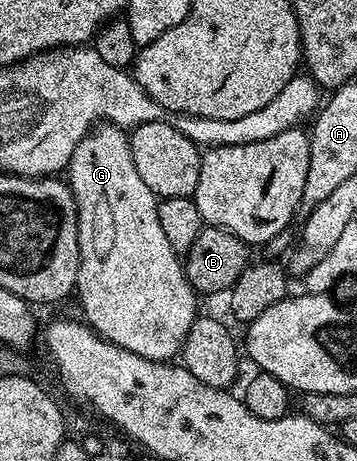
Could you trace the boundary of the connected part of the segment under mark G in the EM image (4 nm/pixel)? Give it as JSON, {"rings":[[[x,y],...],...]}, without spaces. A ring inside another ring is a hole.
{"rings":[[[94,126],[87,137],[79,140],[71,156],[67,181],[73,191],[79,220],[81,259],[75,294],[81,297],[84,321],[102,338],[119,348],[127,348],[127,352],[135,352],[135,356],[143,356],[152,362],[176,359],[191,324],[199,317],[199,294],[185,274],[182,259],[175,248],[171,248],[163,227],[159,225],[159,199],[139,177],[131,156],[129,134],[120,126]]]}

